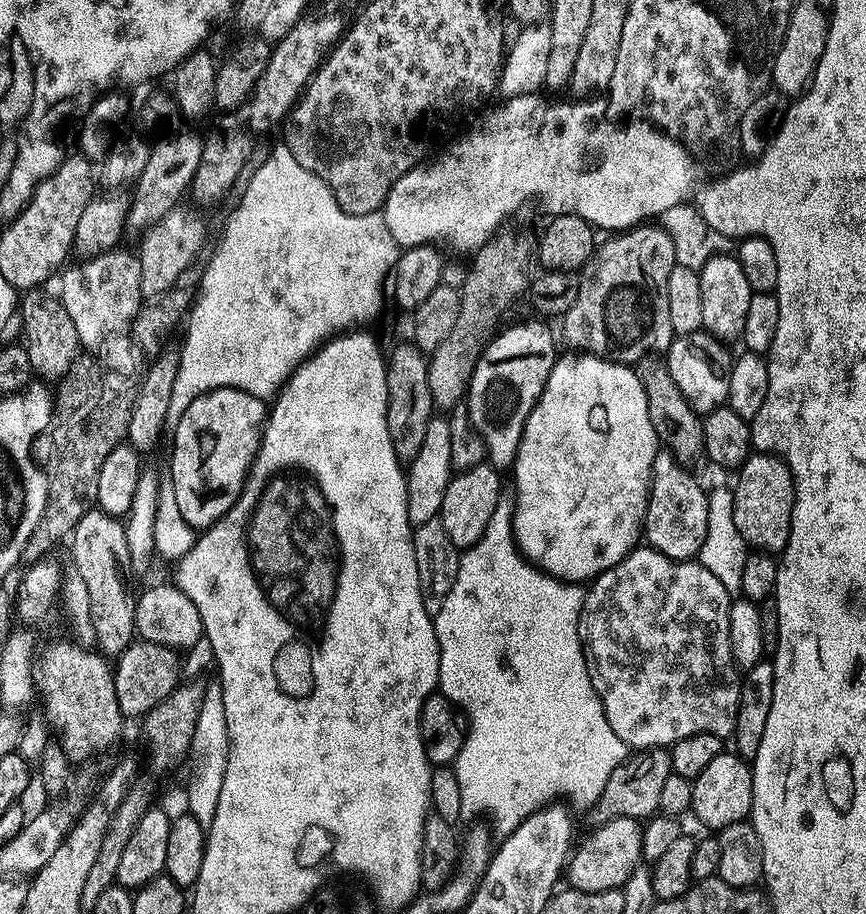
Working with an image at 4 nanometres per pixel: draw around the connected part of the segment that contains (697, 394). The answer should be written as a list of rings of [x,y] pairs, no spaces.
[[[691,332],[685,336],[676,336],[666,353],[666,363],[674,386],[686,398],[686,402],[697,414],[707,414],[716,408],[725,407],[730,390],[730,370],[734,359],[723,343],[707,332]]]

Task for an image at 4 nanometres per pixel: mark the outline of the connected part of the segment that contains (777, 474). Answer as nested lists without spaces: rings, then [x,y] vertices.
[[[753,454],[738,470],[740,476],[732,488],[734,498],[734,526],[742,534],[749,549],[765,554],[783,553],[790,538],[792,511],[796,501],[796,491],[790,470],[779,456]]]

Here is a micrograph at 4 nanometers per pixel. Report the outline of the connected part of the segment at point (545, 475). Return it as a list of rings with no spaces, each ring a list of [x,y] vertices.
[[[587,354],[561,355],[556,365],[550,370],[550,378],[536,399],[534,410],[530,410],[530,418],[526,418],[526,426],[522,434],[522,442],[518,446],[518,454],[514,465],[516,472],[516,509],[512,515],[512,537],[516,540],[516,547],[520,549],[521,556],[531,562],[535,568],[542,569],[559,580],[569,582],[591,582],[597,576],[610,570],[618,562],[637,547],[644,527],[644,515],[648,505],[648,491],[652,485],[652,467],[658,451],[656,431],[650,422],[650,410],[646,406],[646,394],[639,375],[629,365],[618,364],[614,360],[604,360],[600,356]]]

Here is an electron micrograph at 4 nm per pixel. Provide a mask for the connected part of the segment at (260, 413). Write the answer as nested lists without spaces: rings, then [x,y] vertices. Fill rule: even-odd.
[[[215,388],[186,406],[186,414],[171,433],[174,499],[191,528],[203,530],[218,522],[234,506],[252,460],[260,449],[260,437],[266,423],[265,401],[237,388]]]

